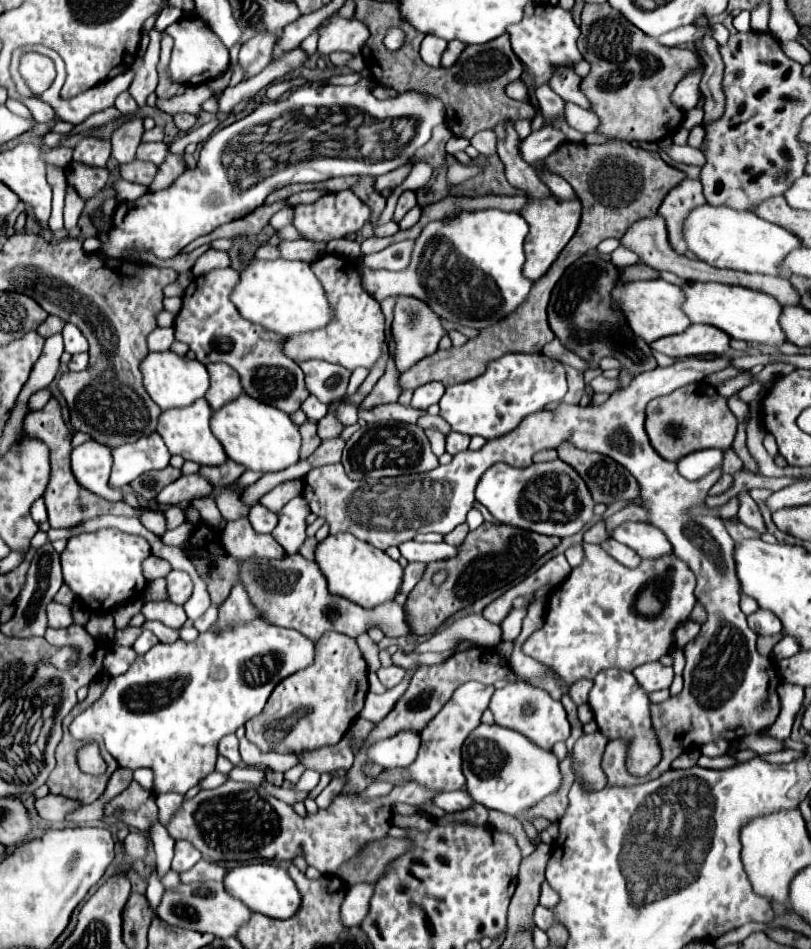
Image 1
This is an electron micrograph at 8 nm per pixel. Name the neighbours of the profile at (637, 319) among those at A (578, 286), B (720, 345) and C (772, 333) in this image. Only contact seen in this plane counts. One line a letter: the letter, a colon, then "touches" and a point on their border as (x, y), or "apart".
A: touches (625, 318)
B: touches (671, 335)
C: touches (682, 303)

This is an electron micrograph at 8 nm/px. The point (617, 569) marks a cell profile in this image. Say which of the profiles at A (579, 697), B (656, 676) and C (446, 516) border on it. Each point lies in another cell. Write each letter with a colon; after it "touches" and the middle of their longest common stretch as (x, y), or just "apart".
A: touches (581, 679)
B: touches (645, 663)
C: touches (691, 571)

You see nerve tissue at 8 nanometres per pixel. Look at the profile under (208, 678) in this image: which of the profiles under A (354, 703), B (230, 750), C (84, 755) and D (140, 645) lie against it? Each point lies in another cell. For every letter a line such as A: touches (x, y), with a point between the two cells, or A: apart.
A: touches (279, 682)
B: touches (220, 739)
C: touches (91, 740)
D: touches (147, 650)

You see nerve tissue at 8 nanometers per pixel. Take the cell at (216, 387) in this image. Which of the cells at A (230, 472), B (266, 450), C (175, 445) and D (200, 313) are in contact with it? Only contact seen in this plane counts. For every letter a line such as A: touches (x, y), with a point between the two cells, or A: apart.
A: apart
B: touches (228, 401)
C: touches (208, 403)
D: touches (231, 367)

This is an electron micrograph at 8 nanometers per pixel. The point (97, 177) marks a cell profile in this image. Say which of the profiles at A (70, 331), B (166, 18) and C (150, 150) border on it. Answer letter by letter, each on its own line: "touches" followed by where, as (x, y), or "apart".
A: apart
B: apart
C: apart

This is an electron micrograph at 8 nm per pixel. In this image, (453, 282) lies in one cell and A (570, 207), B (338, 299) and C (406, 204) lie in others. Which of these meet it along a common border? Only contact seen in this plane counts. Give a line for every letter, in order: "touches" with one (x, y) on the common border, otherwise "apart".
A: touches (523, 248)
B: touches (363, 286)
C: apart

